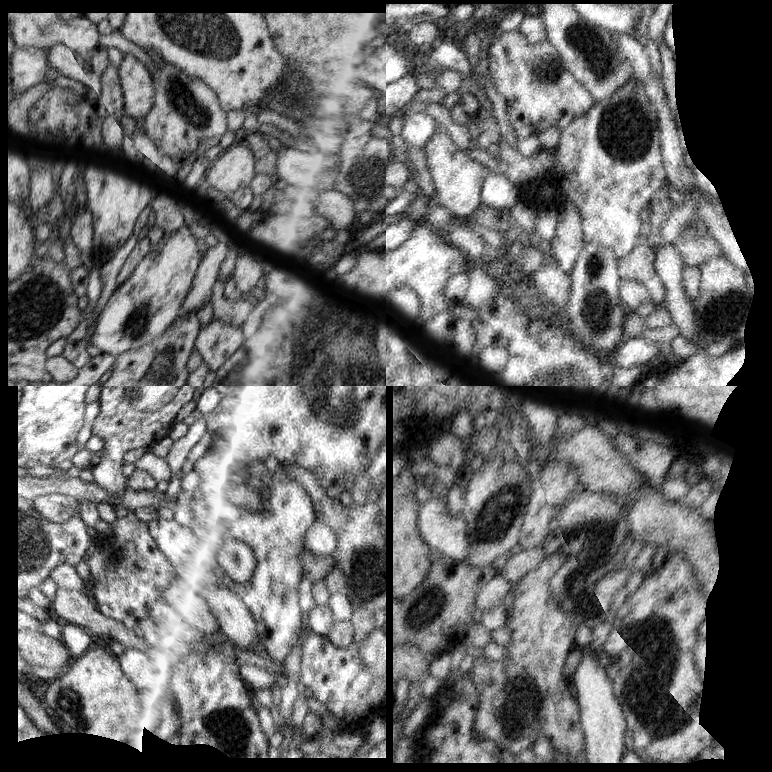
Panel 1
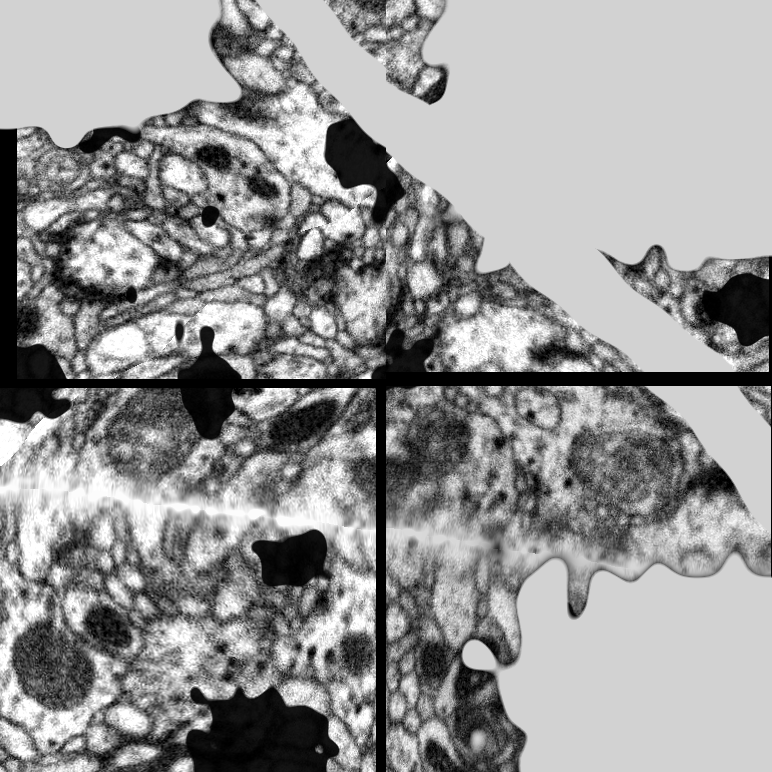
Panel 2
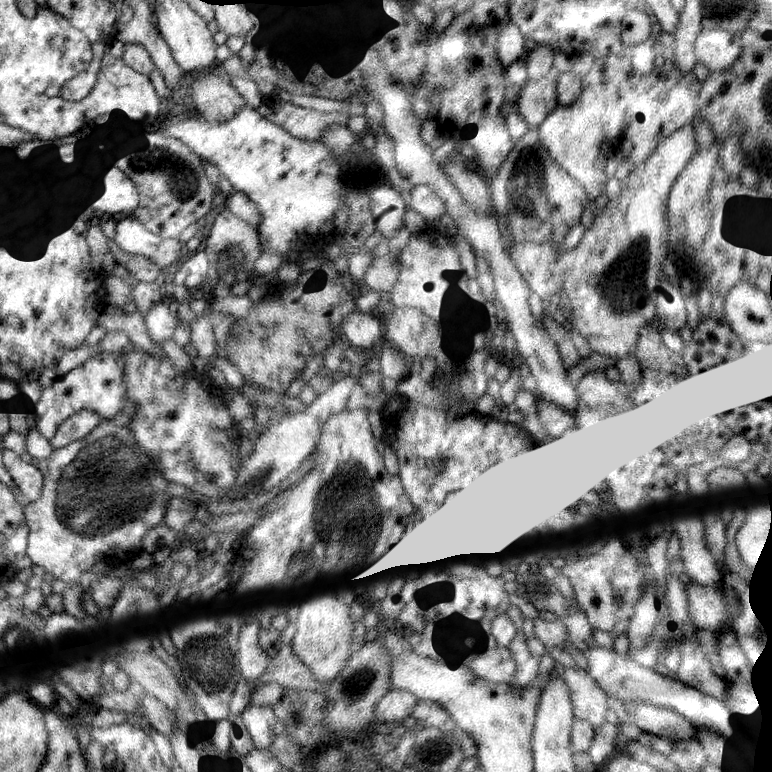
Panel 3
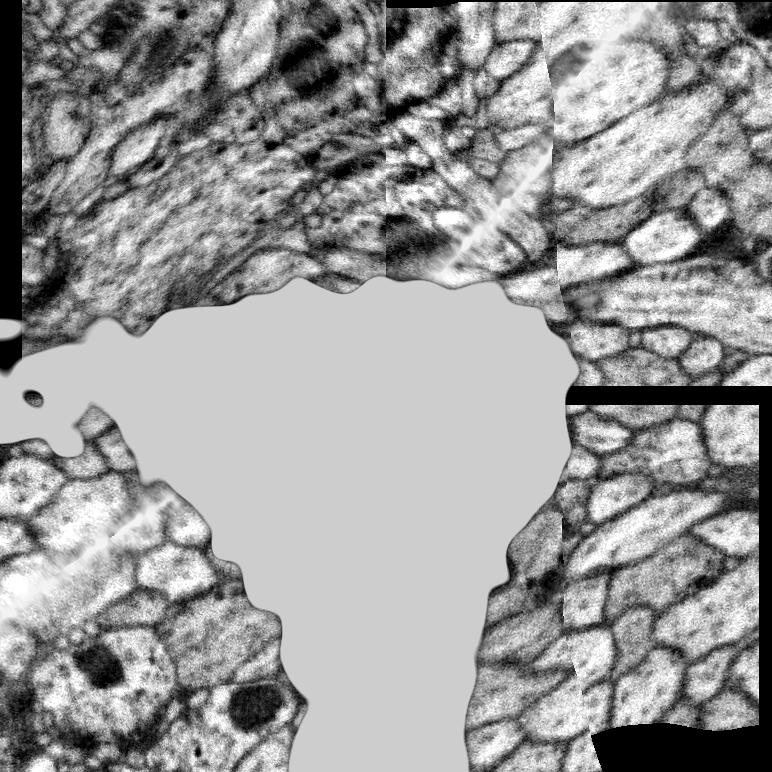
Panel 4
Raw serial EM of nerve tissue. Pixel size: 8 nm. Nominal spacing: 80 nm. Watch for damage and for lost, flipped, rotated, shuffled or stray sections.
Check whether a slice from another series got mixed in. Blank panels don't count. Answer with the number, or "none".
4

